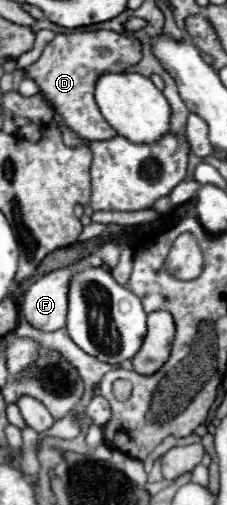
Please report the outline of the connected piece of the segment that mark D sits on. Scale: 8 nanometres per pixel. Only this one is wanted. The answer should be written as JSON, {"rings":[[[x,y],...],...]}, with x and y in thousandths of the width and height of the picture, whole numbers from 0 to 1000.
{"rings":[[[370,59],[308,67],[247,67],[247,75],[194,95],[167,123],[150,123],[115,150],[150,154],[176,182],[282,234],[291,250],[317,253],[370,277],[485,277],[511,257],[458,238],[414,202],[414,162],[458,143],[546,143],[626,115],[617,83],[555,75],[493,59]]]}

